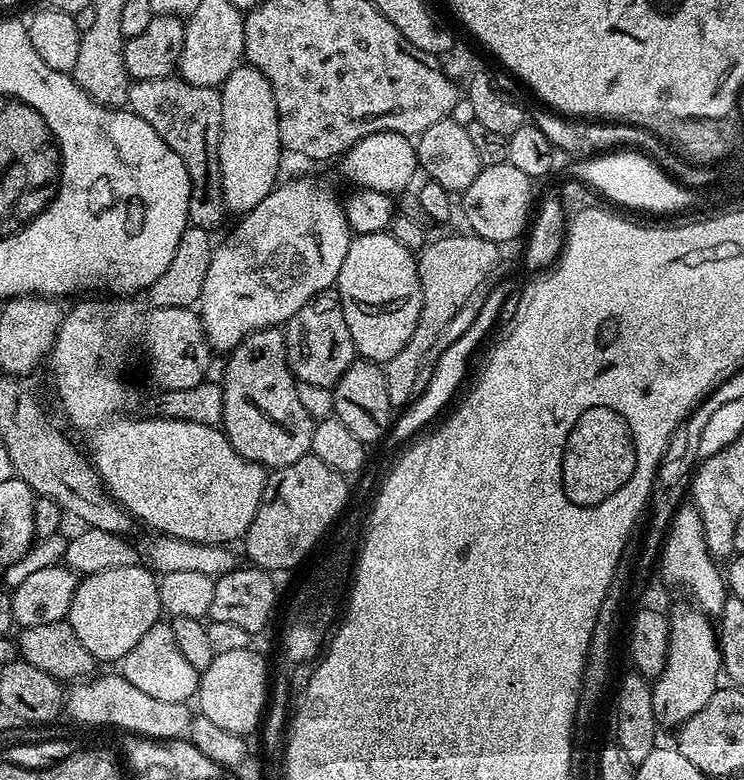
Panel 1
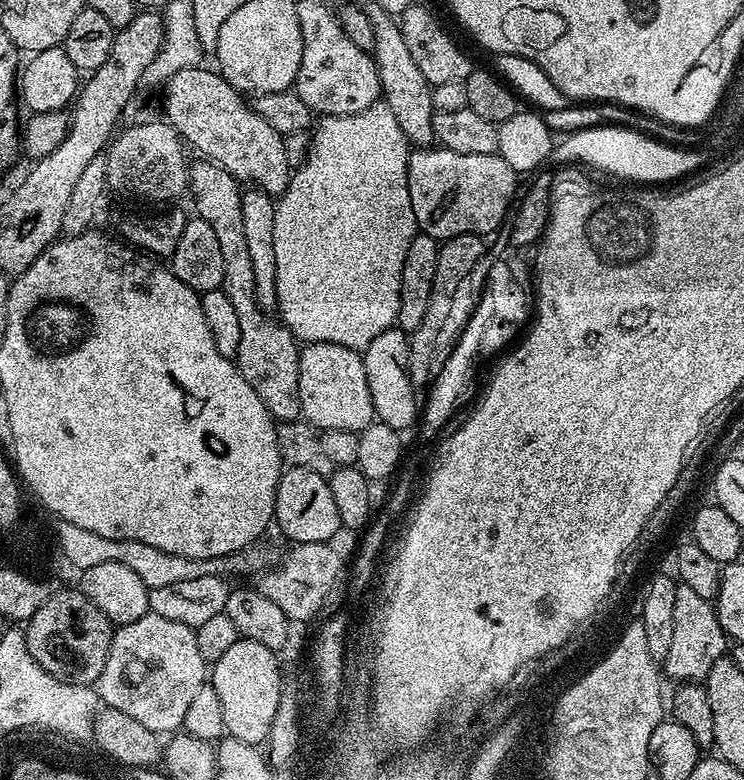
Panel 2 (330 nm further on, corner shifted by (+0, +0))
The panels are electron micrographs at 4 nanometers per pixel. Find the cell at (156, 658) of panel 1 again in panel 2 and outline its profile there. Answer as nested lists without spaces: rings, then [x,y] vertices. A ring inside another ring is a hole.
[[[148,611],[138,622],[121,624],[113,631],[98,693],[107,707],[130,714],[146,730],[172,734],[183,725],[190,701],[205,682],[206,665],[202,654],[198,654],[194,629]]]

